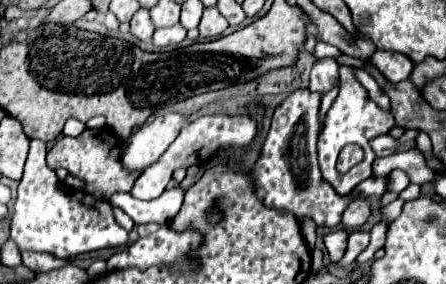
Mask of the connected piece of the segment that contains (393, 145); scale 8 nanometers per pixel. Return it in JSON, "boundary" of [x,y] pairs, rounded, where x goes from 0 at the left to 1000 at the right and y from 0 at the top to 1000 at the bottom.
{"boundary":[[[850,479],[850,486],[832,493],[832,514],[836,514],[836,528],[841,528],[845,549],[872,549],[872,542],[886,542],[886,535],[935,521],[935,500],[930,493],[895,500],[881,479]]]}

